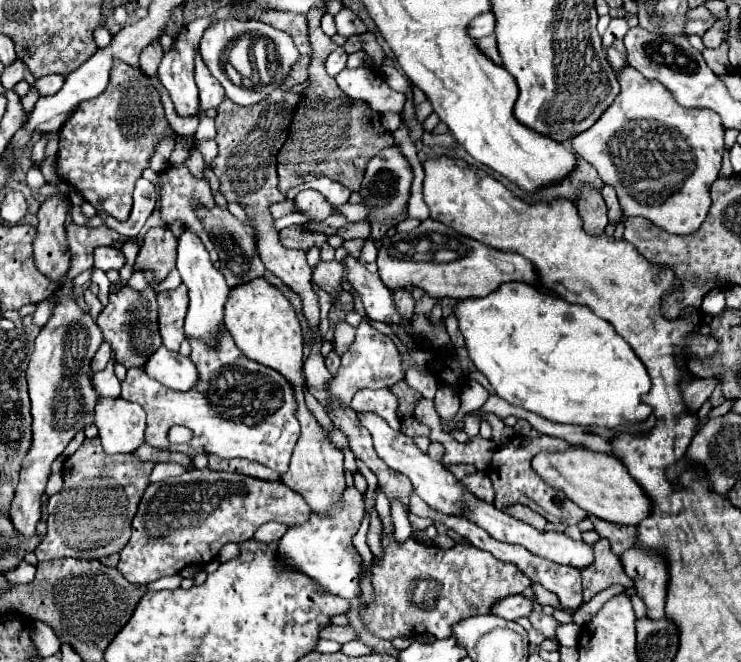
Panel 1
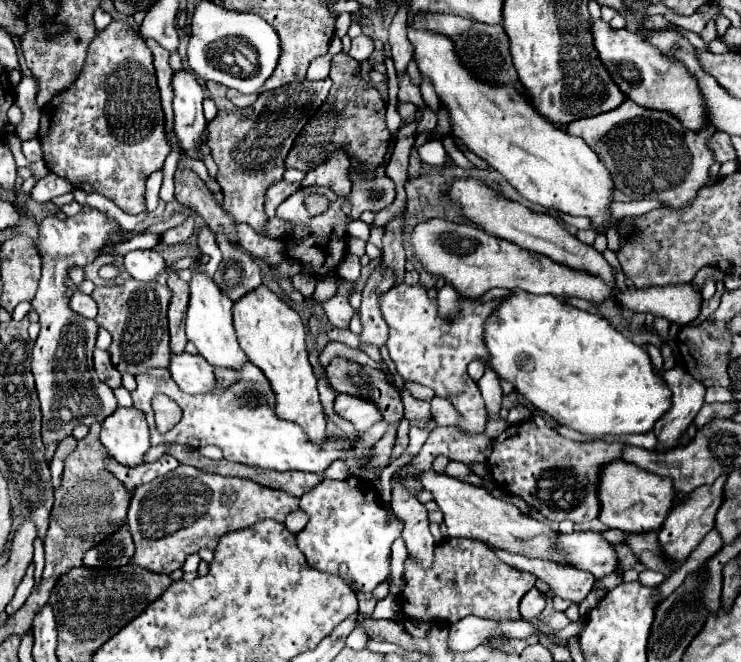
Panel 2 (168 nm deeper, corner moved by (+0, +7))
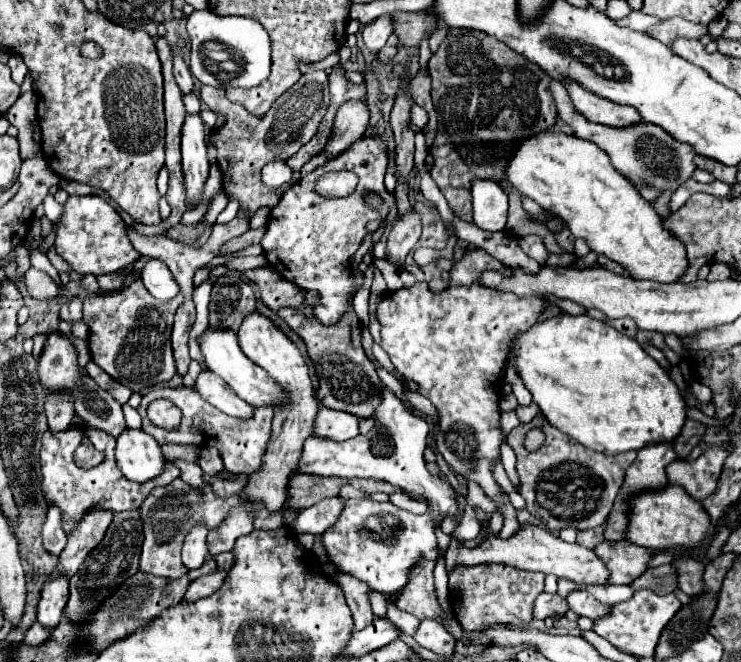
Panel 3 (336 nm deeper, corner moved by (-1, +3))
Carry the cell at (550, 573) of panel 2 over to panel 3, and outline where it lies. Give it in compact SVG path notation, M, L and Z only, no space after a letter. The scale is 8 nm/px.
M582 590L582 592L572 592L568 598L568 604L570 604L570 610L574 610L576 614L580 616L588 616L592 620L598 620L598 618L604 618L610 614L610 608L608 604L602 604L598 602L590 592Z

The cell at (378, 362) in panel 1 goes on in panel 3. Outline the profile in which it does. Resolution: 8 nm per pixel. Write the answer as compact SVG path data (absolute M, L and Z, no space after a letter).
M410 210L408 214L400 216L388 236L388 260L398 268L402 268L404 258L418 242L420 232L422 232L422 220L416 210Z

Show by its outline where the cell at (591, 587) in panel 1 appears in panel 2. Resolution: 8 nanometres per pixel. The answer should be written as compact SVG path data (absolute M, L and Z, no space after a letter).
M613 544L613 548L617 552L617 568L615 568L615 572L623 572L623 570L643 572L645 570L645 566L637 562L637 558L629 550L629 546L625 546L625 544Z

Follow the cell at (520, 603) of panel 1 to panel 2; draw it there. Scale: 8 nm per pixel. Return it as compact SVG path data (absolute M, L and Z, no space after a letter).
M531 588L519 602L519 612L521 618L525 620L535 620L543 608L545 608L545 598L537 588Z

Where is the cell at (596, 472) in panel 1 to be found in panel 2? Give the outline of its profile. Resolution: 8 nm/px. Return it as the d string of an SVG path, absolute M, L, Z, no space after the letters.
M613 460L607 462L599 472L597 484L597 498L599 498L599 520L607 528L617 528L621 532L645 532L645 530L659 530L667 512L673 506L673 482L669 478L651 474L647 470L637 468L635 464Z

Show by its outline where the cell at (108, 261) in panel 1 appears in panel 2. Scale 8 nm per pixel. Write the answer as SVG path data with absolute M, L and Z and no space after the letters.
M133 250L123 256L125 270L137 280L155 280L155 276L165 268L165 260L155 250Z

